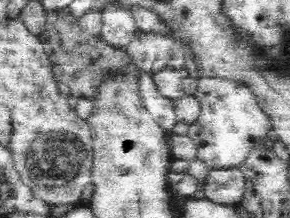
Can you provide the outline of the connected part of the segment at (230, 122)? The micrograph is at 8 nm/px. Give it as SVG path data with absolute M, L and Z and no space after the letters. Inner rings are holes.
M220 75L200 76L193 94L200 105L200 114L187 135L193 140L197 158L203 160L211 170L239 168L244 164L252 148L264 144L268 134L274 130L272 119L264 111L258 95L252 91L244 79L220 77Z

